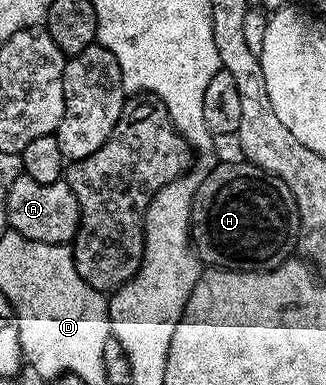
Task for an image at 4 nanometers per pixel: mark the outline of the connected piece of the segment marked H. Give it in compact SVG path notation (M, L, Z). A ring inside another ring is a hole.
M224 163L201 178L192 202L191 242L194 250L209 268L225 271L273 271L296 251L296 238L300 232L298 205L294 193L277 175L271 175L253 163Z

